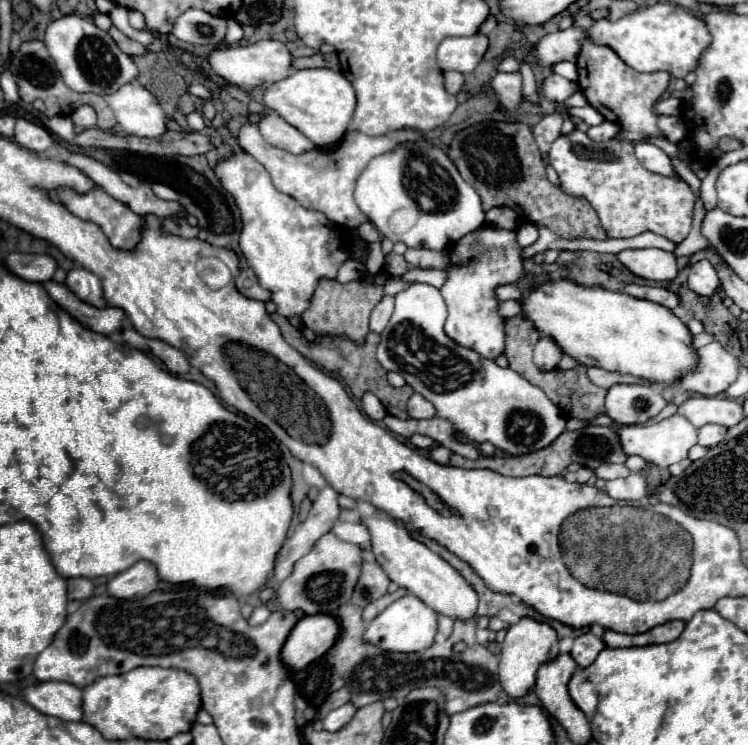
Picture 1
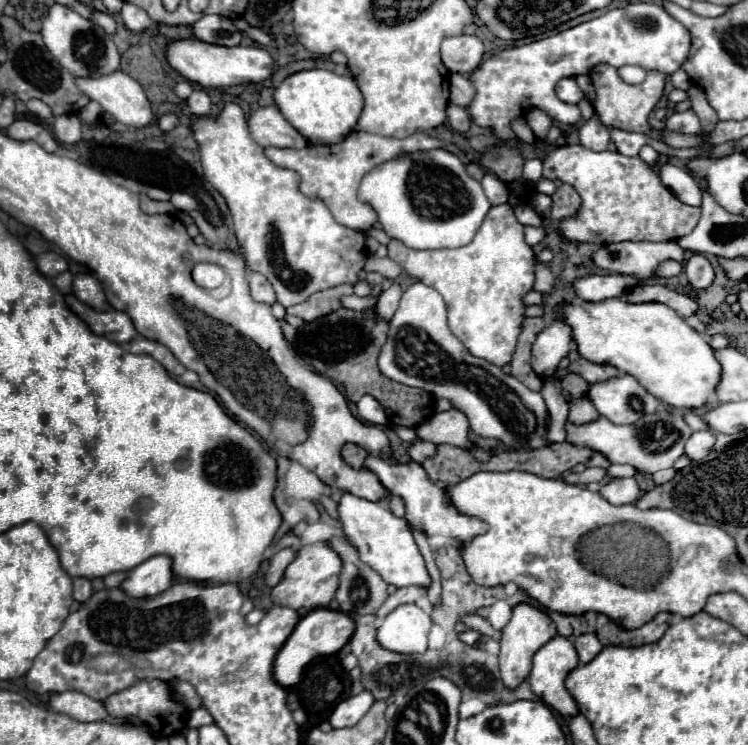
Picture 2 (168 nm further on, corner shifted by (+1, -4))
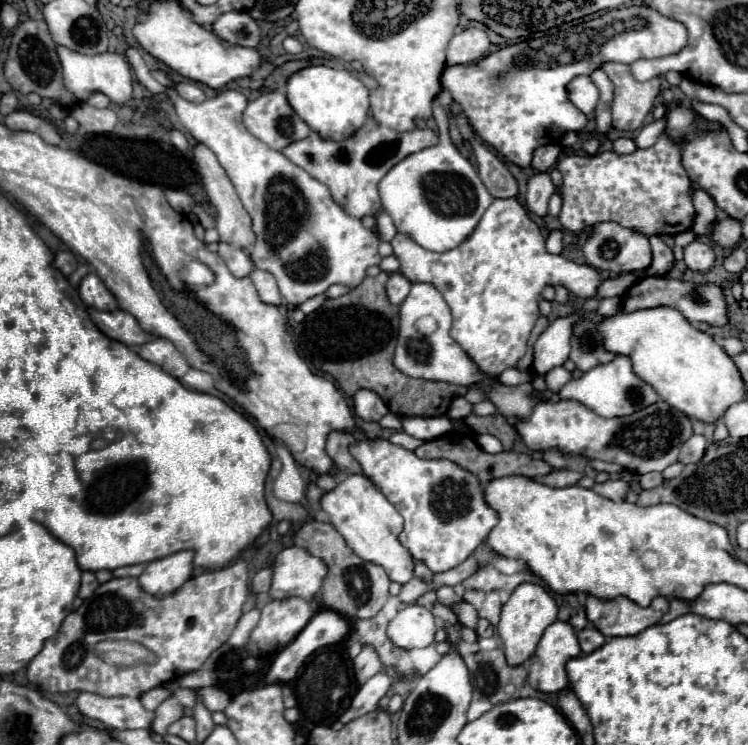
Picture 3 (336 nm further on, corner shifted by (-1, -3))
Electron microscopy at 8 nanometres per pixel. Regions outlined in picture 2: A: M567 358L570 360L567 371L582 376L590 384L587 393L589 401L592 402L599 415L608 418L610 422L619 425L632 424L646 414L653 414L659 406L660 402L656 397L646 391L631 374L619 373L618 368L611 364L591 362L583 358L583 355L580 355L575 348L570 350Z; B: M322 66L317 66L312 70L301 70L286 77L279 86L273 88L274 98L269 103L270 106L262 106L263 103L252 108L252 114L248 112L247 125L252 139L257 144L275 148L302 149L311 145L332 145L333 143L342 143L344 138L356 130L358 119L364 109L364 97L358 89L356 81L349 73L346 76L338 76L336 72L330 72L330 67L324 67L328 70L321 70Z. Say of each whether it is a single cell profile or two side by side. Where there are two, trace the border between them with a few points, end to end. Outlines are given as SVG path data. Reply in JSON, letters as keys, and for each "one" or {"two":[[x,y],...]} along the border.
{"A":{"two":[[619,374],[600,381],[594,381],[590,384]]},"B":{"two":[[271,102],[290,122],[309,143]]}}

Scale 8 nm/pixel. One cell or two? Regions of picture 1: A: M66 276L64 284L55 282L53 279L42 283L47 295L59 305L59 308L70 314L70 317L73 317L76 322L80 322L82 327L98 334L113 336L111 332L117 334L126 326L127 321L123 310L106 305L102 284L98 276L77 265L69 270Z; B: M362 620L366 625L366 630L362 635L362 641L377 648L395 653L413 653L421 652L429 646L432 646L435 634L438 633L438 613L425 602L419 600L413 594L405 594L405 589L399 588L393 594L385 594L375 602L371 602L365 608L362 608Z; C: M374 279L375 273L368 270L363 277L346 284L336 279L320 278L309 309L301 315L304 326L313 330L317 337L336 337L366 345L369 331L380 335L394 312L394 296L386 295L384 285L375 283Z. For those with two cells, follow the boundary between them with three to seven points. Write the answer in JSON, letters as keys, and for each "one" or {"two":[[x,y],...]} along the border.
{"A":{"two":[[65,283],[83,301],[96,307],[106,306]]},"B":{"two":[[404,593],[389,603],[366,625]]},"C":{"two":[[385,294],[370,312],[368,318],[369,330]]}}

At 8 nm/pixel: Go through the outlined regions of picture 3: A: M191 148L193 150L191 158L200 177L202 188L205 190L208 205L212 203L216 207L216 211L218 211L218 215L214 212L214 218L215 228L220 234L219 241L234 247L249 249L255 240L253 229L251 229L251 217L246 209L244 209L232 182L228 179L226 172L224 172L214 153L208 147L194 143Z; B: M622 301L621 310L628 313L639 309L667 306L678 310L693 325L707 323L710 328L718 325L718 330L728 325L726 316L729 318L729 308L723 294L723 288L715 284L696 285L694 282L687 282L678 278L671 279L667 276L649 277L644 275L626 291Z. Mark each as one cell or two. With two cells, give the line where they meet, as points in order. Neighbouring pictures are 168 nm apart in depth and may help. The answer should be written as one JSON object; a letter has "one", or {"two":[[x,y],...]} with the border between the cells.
{"A":"one","B":"one"}

